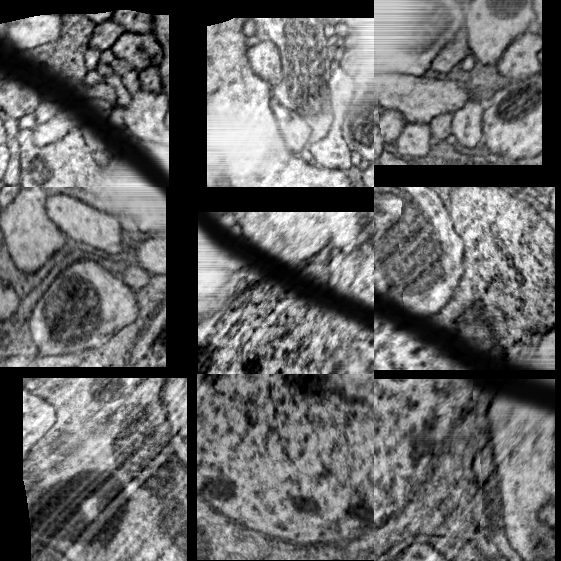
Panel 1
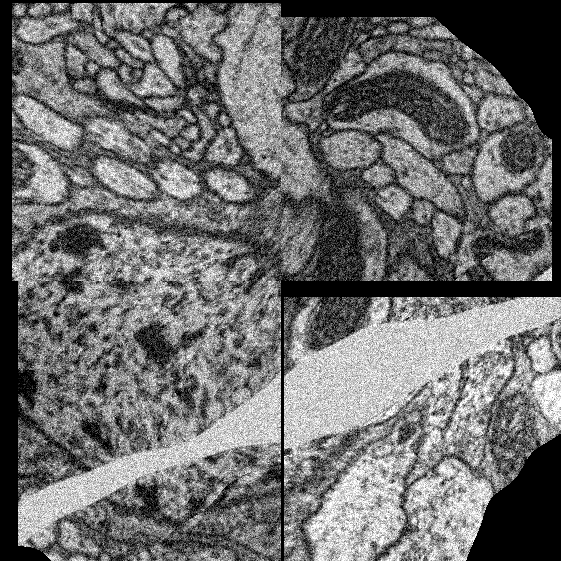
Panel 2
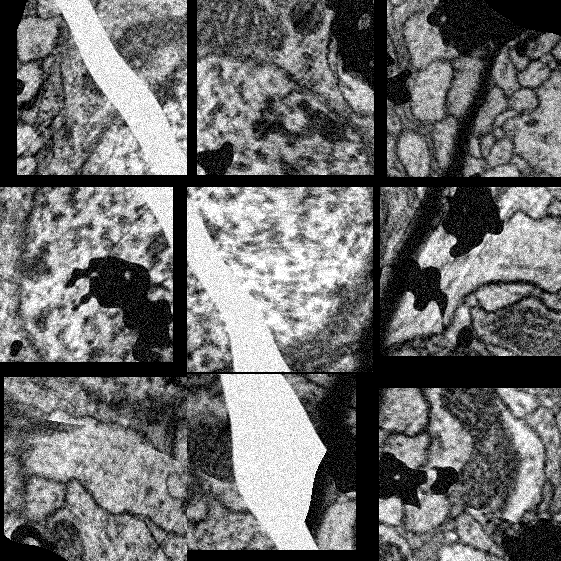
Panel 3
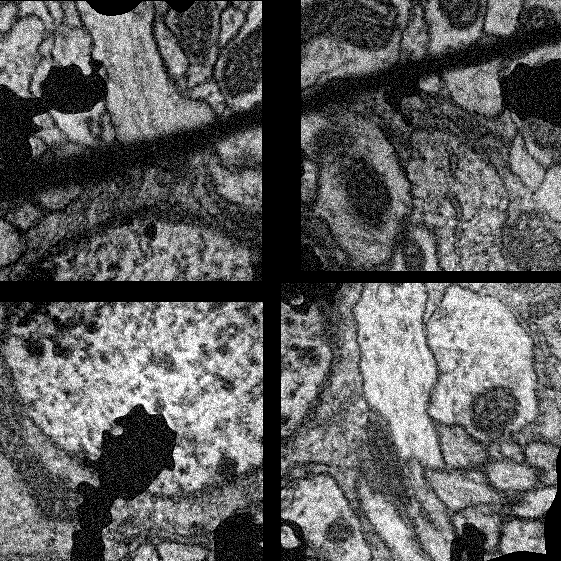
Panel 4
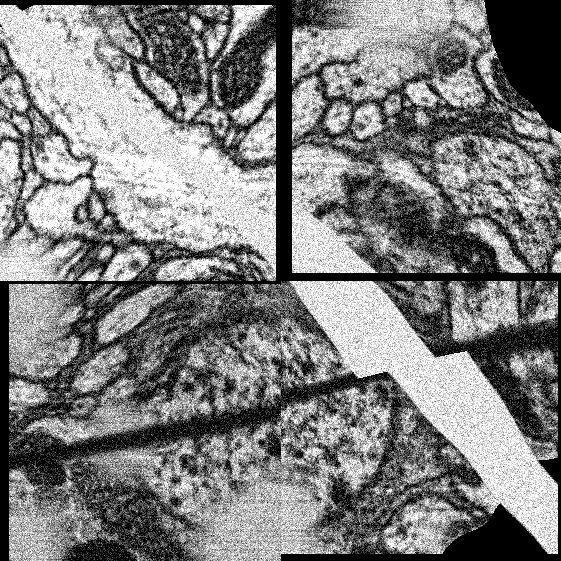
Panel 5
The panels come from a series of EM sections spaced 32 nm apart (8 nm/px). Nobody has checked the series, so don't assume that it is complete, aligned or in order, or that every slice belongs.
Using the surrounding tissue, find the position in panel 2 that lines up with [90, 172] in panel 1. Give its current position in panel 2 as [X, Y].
[62, 81]

